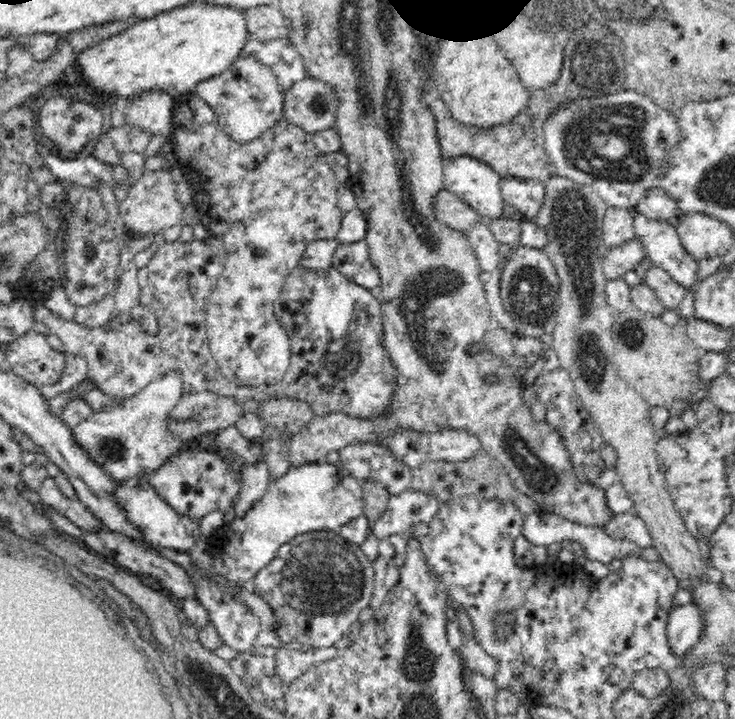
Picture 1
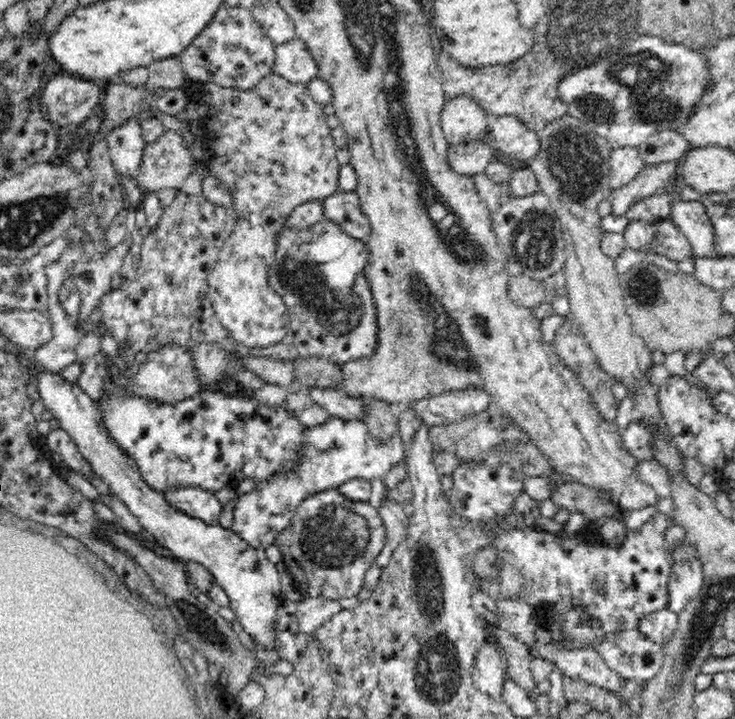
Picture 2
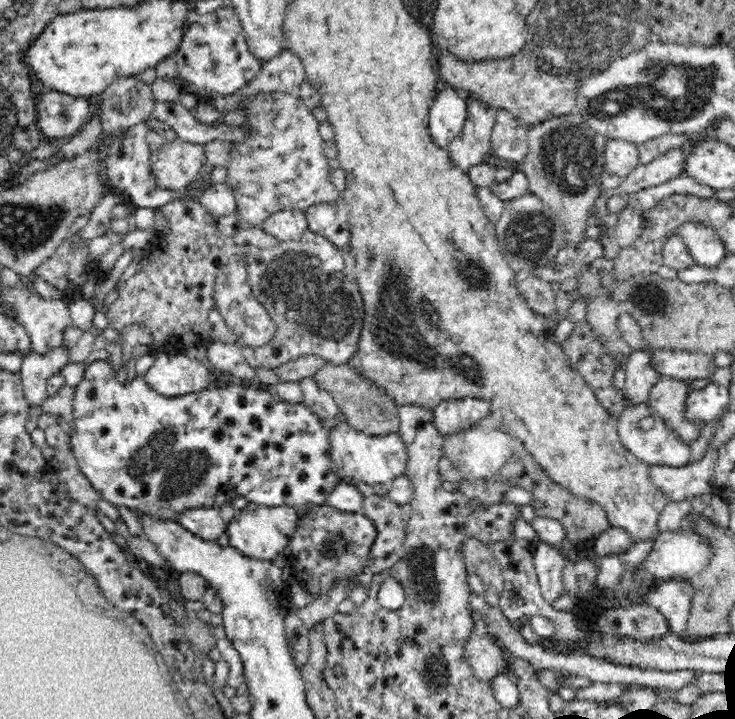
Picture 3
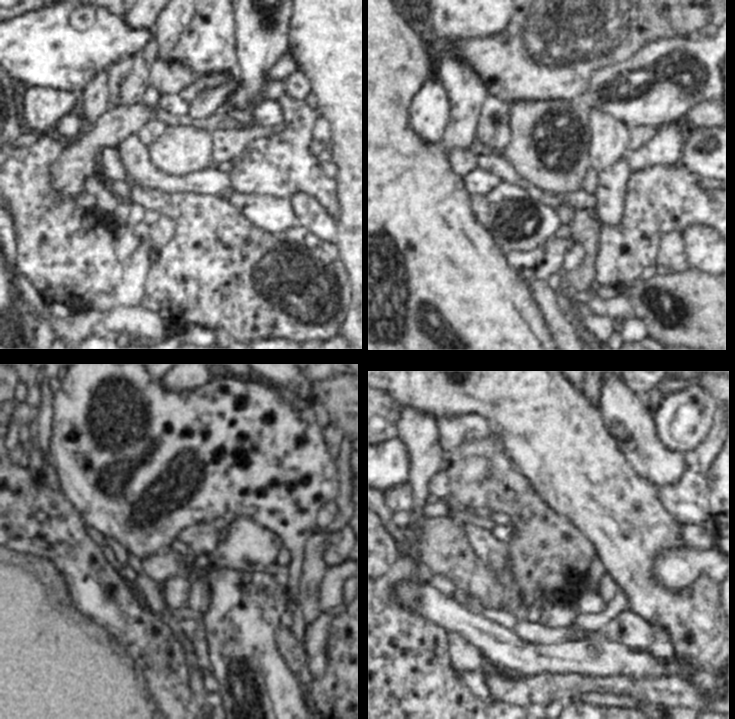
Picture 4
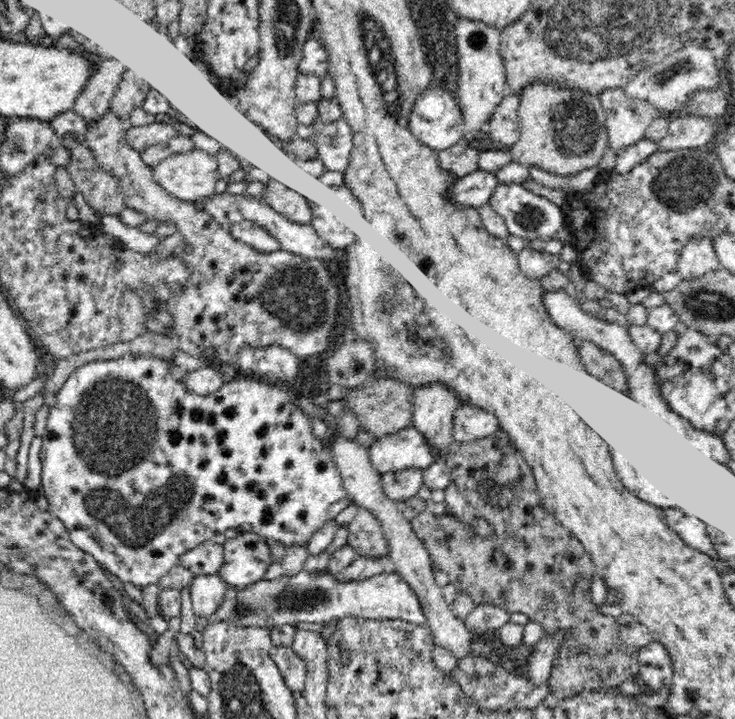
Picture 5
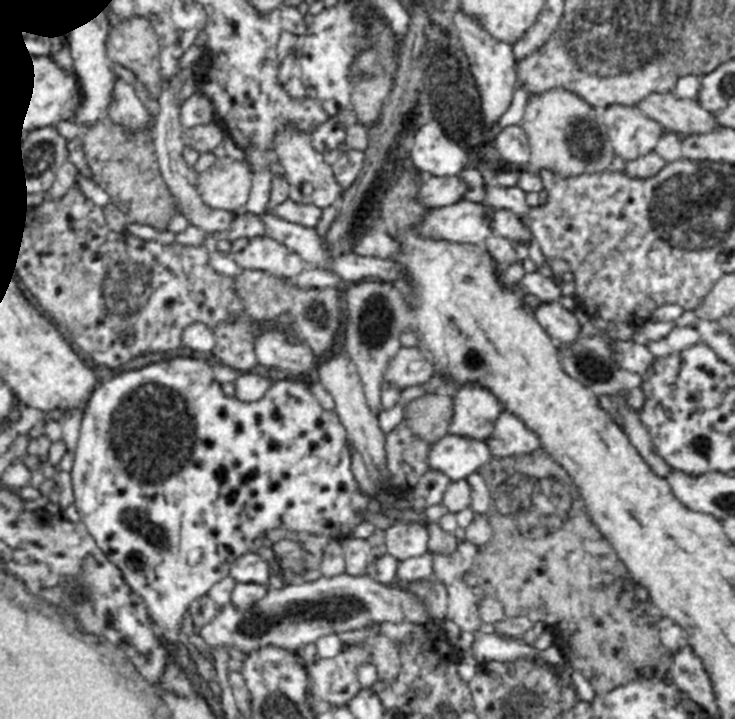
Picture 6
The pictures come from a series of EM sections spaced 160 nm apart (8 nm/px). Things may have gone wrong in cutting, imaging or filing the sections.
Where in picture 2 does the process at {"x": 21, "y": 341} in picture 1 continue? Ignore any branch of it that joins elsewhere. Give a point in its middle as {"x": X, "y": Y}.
{"x": 29, "y": 328}

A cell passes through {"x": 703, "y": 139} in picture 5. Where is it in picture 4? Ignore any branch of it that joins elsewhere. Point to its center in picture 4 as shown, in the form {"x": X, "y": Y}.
{"x": 665, "y": 150}

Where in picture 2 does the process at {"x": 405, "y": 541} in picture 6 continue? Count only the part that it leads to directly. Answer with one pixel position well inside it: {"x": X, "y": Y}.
{"x": 396, "y": 522}

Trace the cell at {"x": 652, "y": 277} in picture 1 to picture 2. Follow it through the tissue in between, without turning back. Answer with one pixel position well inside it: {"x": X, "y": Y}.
{"x": 671, "y": 242}

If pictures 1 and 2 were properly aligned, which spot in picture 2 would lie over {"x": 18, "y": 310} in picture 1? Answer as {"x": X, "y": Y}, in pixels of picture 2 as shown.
{"x": 24, "y": 274}

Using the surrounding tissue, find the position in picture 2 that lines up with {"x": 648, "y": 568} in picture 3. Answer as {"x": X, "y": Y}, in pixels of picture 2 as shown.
{"x": 648, "y": 567}

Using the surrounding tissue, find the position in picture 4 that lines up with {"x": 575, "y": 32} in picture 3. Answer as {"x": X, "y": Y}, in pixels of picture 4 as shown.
{"x": 566, "y": 22}

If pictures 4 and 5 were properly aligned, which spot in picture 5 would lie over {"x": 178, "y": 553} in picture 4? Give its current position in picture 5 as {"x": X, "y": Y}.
{"x": 177, "y": 563}

